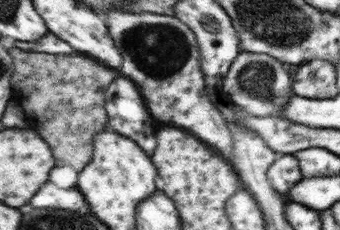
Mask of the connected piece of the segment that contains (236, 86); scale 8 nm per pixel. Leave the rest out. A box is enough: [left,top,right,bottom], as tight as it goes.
[221,51,291,117]

